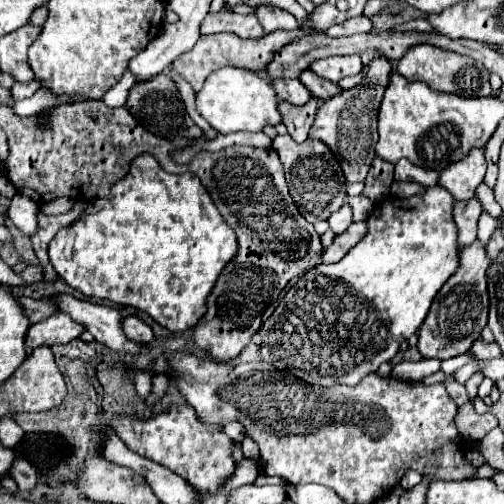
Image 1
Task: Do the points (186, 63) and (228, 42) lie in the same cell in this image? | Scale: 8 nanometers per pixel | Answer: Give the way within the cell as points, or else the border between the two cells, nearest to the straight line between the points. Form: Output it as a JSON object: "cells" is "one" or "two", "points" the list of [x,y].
{"cells":"one","points":[[225,46]]}

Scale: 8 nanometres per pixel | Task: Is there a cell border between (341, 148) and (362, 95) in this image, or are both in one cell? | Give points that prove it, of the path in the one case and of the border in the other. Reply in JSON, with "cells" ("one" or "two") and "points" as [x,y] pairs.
{"cells":"one","points":[[362,104]]}

